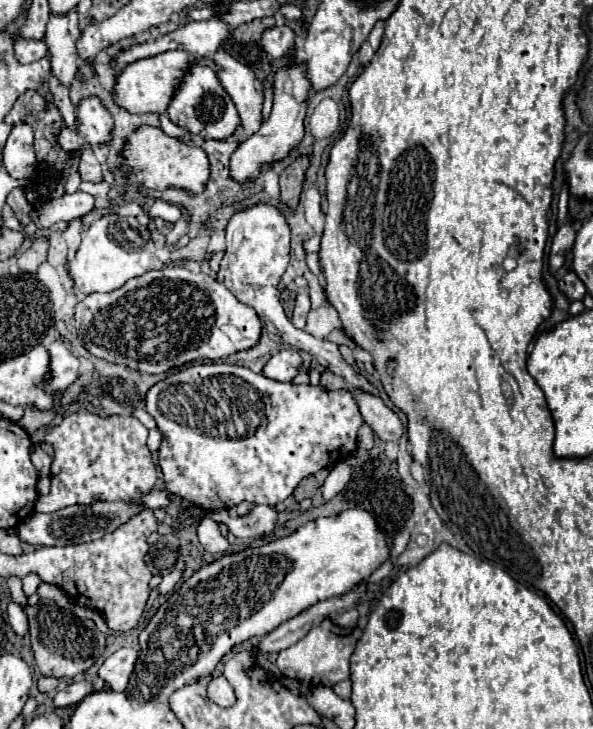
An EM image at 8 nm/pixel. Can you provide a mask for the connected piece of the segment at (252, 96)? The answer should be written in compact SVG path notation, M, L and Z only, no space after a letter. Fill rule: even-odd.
M217 50L213 54L213 62L217 64L217 78L221 80L223 88L229 92L231 100L237 106L245 132L249 136L255 134L261 126L261 104L263 104L261 82L255 78L249 66L229 56L229 52Z

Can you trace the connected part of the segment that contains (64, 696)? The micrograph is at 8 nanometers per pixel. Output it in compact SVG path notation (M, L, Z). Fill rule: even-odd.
M79 680L79 682L73 682L73 684L69 684L67 688L59 690L59 692L55 694L53 704L55 704L57 708L75 706L75 704L79 704L79 702L81 702L87 694L91 694L91 692L95 692L93 682L89 682L89 680Z

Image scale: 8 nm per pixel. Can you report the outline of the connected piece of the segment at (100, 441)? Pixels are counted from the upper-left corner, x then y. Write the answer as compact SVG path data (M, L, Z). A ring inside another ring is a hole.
M77 410L57 426L37 428L30 437L33 444L49 442L55 450L51 492L37 500L37 512L49 514L95 500L129 500L155 486L157 468L147 448L147 428L133 416L99 416L89 410Z

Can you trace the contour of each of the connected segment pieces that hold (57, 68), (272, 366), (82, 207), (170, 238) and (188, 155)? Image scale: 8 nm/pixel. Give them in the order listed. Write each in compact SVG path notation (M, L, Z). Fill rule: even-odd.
M71 10L65 16L51 16L47 22L45 42L51 54L51 68L53 76L65 86L71 88L75 80L79 58L75 52L75 40L79 36L77 26L77 10Z
M287 348L271 356L271 360L263 368L263 374L277 382L291 382L299 374L301 364L303 364L301 354L293 348Z
M81 190L73 194L65 194L59 200L43 204L39 210L31 214L31 220L37 224L37 228L51 228L55 222L61 220L75 220L85 216L95 208L95 198L91 194L85 194Z
M179 220L169 232L167 232L167 242L169 244L175 244L183 234L189 232L189 222L187 220Z
M143 126L135 134L129 136L127 148L123 150L123 156L127 158L127 166L133 172L133 182L143 182L147 188L185 188L191 194L197 194L205 188L209 178L209 162L201 148L191 148L179 142L177 138L167 136L159 128Z

